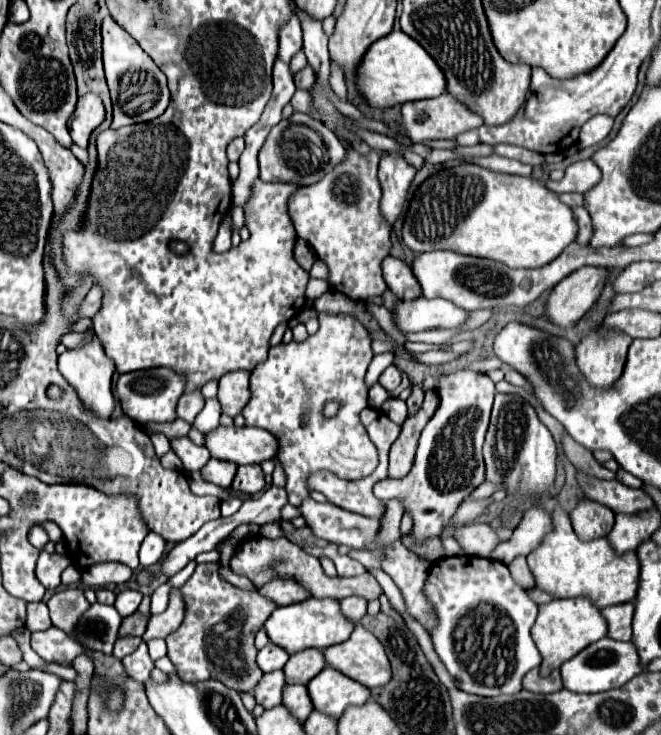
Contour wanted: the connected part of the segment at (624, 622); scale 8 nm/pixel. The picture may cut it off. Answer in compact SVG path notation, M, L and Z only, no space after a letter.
M624 602L620 606L608 606L602 610L608 622L608 636L614 640L630 640L632 638L632 616L634 604Z

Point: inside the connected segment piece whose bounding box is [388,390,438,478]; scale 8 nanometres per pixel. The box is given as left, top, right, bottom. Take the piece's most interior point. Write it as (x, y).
(402, 452)

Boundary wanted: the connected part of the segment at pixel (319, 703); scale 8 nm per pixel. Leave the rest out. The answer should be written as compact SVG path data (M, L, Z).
M326 666L308 684L308 692L316 710L340 718L346 706L362 706L370 698L370 690L360 682L348 678L332 666Z

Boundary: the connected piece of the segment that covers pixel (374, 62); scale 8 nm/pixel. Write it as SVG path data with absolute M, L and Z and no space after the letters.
M402 30L390 32L386 38L376 40L376 44L368 48L360 64L356 82L366 100L376 108L388 108L394 104L404 104L422 98L436 98L446 92L444 74L440 72L438 64L432 60L432 56L426 54L426 50L416 40L412 40Z

